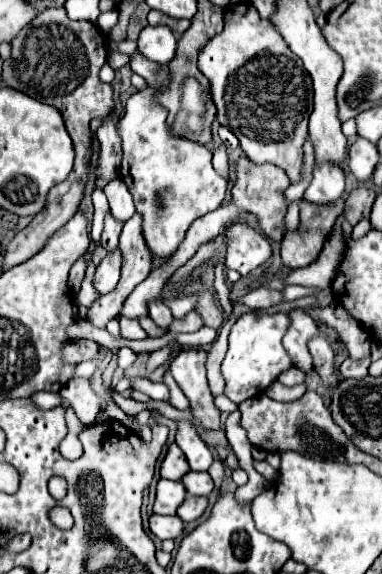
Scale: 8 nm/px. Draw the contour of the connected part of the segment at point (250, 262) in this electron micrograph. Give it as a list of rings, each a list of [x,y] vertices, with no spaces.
[[[233,223],[225,231],[227,237],[227,269],[239,271],[243,277],[271,257],[269,241],[247,223]]]

